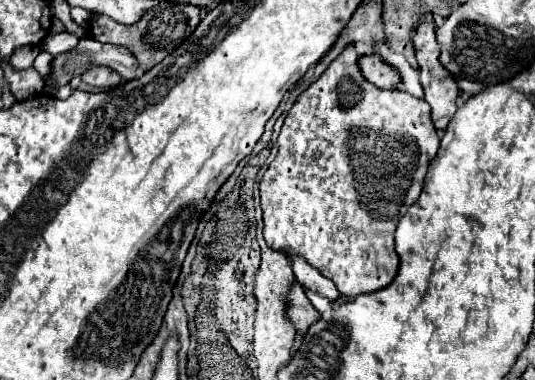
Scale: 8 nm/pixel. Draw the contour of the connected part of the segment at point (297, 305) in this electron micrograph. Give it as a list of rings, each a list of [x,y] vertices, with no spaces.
[[[296,282],[296,284],[292,286],[292,292],[290,292],[290,296],[288,296],[288,302],[290,302],[290,312],[288,312],[288,316],[290,316],[290,320],[294,322],[296,330],[298,330],[300,334],[304,334],[304,332],[308,330],[308,326],[318,320],[318,312],[316,312],[316,308],[310,304],[310,300],[308,300],[306,290],[304,290],[302,284]]]

